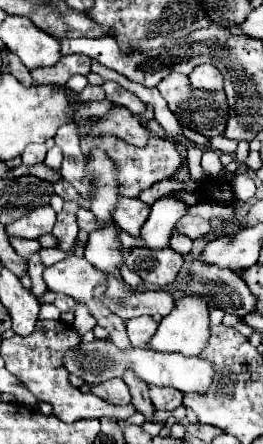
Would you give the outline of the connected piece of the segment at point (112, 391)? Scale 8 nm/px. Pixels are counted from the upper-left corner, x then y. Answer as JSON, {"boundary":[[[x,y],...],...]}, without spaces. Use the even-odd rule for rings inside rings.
{"boundary":[[[120,378],[108,380],[104,384],[84,384],[80,390],[96,394],[96,396],[100,396],[102,400],[106,400],[110,404],[130,404],[130,400],[132,400],[128,386]]]}

